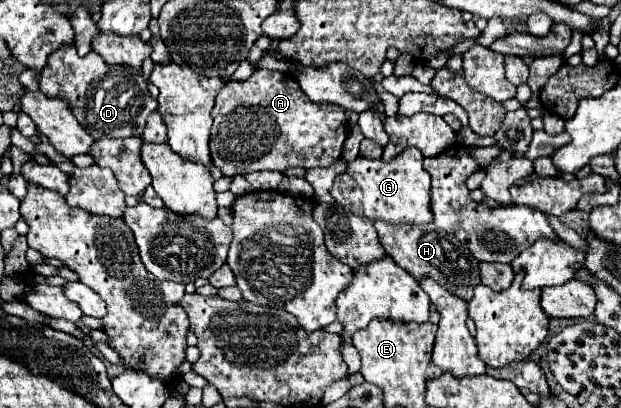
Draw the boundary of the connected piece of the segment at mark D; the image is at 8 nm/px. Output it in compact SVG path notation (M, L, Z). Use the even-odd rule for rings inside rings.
M62 46L48 58L48 66L44 66L40 76L40 90L46 96L62 98L94 140L104 136L142 136L148 116L158 108L158 102L148 92L142 70L132 70L132 66L110 66L96 52L80 58L74 46Z

